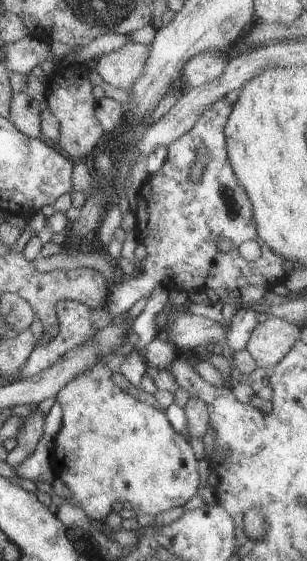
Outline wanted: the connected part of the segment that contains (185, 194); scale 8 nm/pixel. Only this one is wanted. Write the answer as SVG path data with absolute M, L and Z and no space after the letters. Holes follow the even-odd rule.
M225 97L219 98L201 114L201 117L198 117L198 120L187 133L184 133L167 146L167 157L164 164L158 172L149 175L137 191L136 199L139 208L141 208L141 210L134 211L136 217L141 218L137 224L137 239L139 244L145 245L147 251L147 256L137 263L137 274L111 284L108 289L108 299L101 307L90 308L88 305L76 301L59 300L56 303L56 314L60 321L59 332L51 338L48 344L39 346L37 343L29 359L16 373L19 380L37 375L48 367L55 365L65 352L87 342L99 330L107 327L115 319L121 319L137 301L151 297L157 286L164 287L169 293L178 296L182 294L188 296L191 292L201 290L224 299L225 294L233 291L233 289L241 289L246 285L261 285L271 293L271 290L277 284L284 283L286 273L290 270L289 263L259 237L253 217L251 200L234 174L228 158L224 127L231 110L232 106L227 103ZM199 145L204 146L208 160L201 179L193 181L190 171L195 164L195 159L197 159ZM220 239L229 239L233 245L232 249L227 252L218 251L214 243ZM245 241L258 242L262 251L259 259L250 262L239 254L239 246Z

